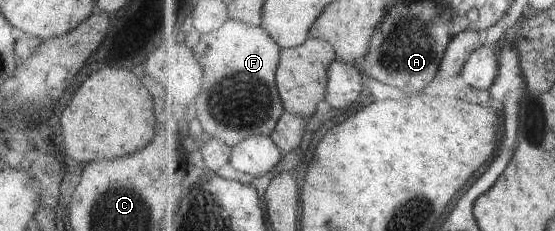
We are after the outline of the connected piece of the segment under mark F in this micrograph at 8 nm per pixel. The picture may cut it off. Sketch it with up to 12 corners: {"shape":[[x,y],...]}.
{"shape":[[232,18],[198,37],[192,107],[231,148],[286,111],[283,47]]}

